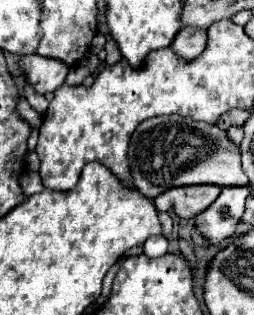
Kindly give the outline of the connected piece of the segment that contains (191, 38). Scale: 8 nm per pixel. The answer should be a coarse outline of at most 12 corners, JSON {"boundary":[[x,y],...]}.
{"boundary":[[182,28],[170,48],[182,58],[200,56],[208,40],[202,28]]}

